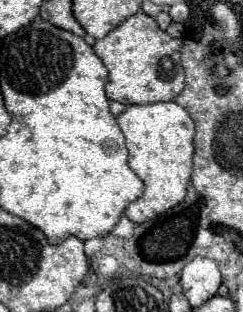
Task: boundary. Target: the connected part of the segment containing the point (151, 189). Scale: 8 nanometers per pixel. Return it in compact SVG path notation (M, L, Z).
M161 101L161 103L151 103L151 105L127 105L125 111L117 117L117 125L123 131L125 143L129 149L127 165L145 183L143 193L133 203L127 205L123 215L127 215L133 223L143 223L143 221L149 221L149 219L169 211L171 207L175 207L183 201L189 179L191 179L191 171L193 171L191 157L194 154L195 124L191 121L189 113L183 107L179 107L175 101Z

